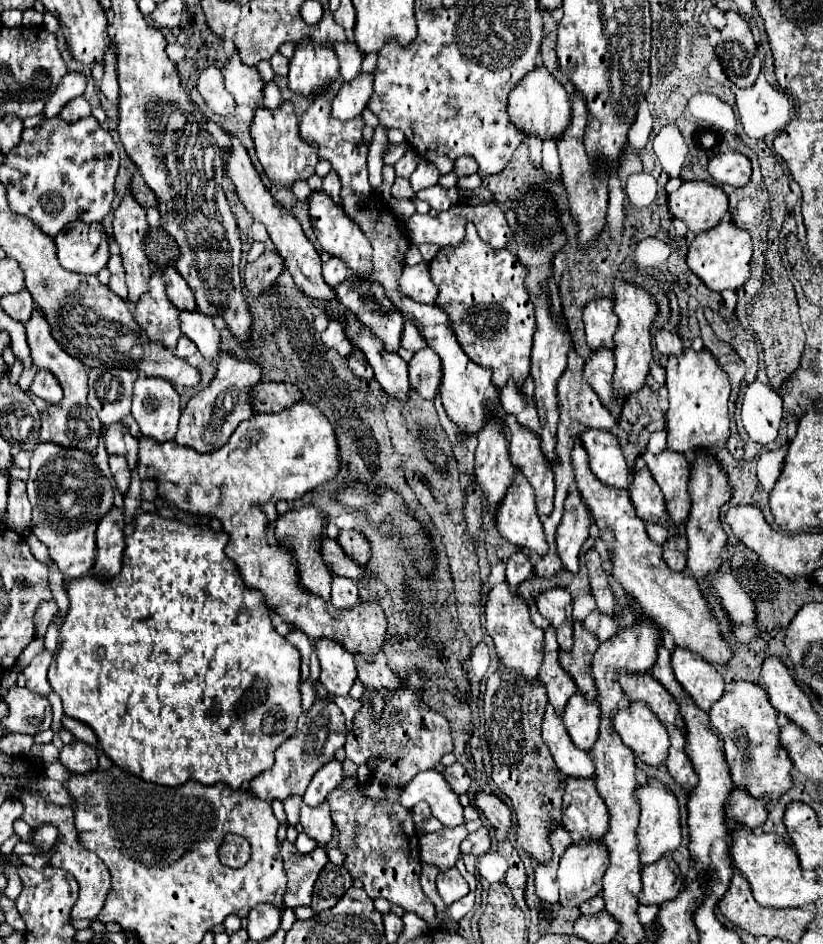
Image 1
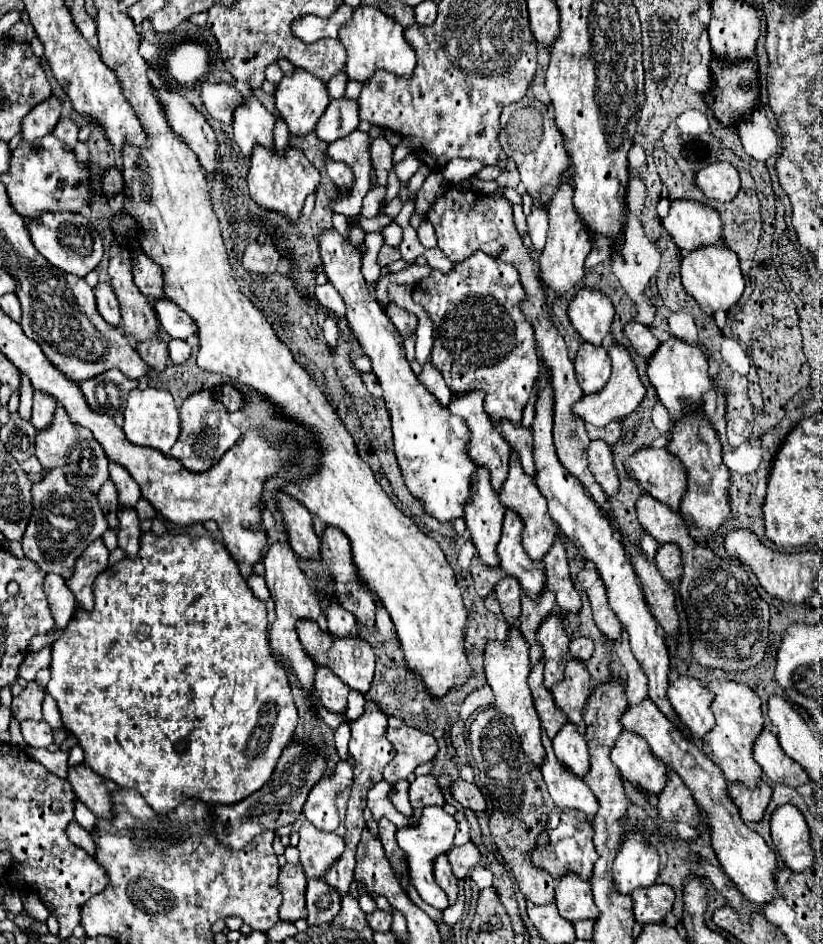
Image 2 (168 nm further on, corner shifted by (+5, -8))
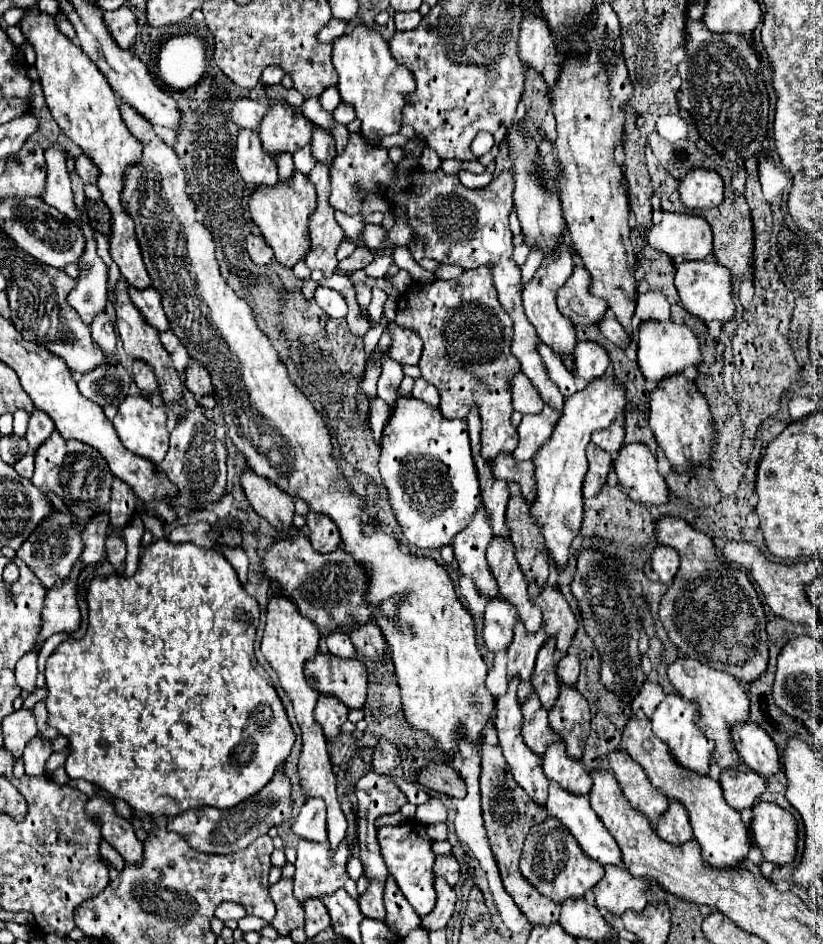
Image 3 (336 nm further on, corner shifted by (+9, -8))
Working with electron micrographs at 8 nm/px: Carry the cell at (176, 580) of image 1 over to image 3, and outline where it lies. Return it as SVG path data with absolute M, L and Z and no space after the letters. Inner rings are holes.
M156 539L154 543L150 543L148 547L144 547L142 555L140 555L140 565L138 565L138 571L132 575L132 577L114 577L114 575L108 575L108 577L94 577L90 581L90 587L88 587L88 631L82 639L68 639L68 641L62 641L54 651L52 655L48 657L46 661L46 687L48 687L48 699L46 699L46 707L48 707L48 725L58 729L60 735L68 737L70 739L70 747L72 747L72 753L68 755L64 767L66 767L66 773L70 779L86 779L102 789L106 789L108 793L112 793L112 797L118 797L118 799L124 799L134 811L138 813L144 813L144 815L166 815L166 817L176 817L178 813L186 811L186 809L192 809L192 807L204 807L204 805L210 805L210 807L218 807L218 809L230 809L230 807L236 807L240 801L252 797L254 793L258 793L276 773L276 769L286 761L292 745L294 745L294 729L288 721L288 715L286 715L286 709L274 689L274 683L270 681L270 675L264 671L264 667L260 667L256 663L256 657L254 657L254 637L256 637L256 629L258 629L258 623L260 623L260 607L256 603L254 597L250 597L242 583L238 581L238 575L234 571L234 567L224 559L224 555L218 551L218 549L204 549L204 547L198 547L194 543L172 543L168 539Z

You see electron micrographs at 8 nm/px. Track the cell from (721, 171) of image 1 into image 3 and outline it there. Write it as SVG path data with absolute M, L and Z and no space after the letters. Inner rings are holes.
M692 169L680 179L678 191L688 209L718 207L724 197L724 181L712 169Z

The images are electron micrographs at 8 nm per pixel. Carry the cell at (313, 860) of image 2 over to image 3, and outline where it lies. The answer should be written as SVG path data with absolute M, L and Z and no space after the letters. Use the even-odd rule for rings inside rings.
M298 839L296 845L298 859L296 859L296 873L294 873L294 895L298 901L304 901L308 897L322 897L326 893L334 893L338 887L344 887L352 899L358 899L360 893L356 891L356 883L346 873L346 861L350 857L348 841L344 839L336 853L330 851L330 845L326 841L322 843L310 843L310 839Z

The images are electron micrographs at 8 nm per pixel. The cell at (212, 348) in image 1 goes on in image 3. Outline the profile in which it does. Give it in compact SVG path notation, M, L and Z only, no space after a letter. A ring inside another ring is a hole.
M128 287L128 293L130 293L132 303L140 309L140 313L146 317L146 321L150 325L154 325L158 331L168 329L168 319L166 319L162 301L158 299L158 291L154 291L154 287L148 287L148 289L142 289L142 291Z

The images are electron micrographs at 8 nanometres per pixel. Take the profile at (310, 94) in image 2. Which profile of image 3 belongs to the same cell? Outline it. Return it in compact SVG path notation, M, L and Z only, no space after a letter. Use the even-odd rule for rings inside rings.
M270 103L270 111L268 115L262 119L260 123L260 137L262 137L262 145L264 149L270 153L270 155L278 155L282 151L288 151L288 153L294 153L298 151L300 147L308 145L310 143L310 137L312 137L312 119L306 119L306 115L302 115L298 111L300 107L294 107L294 105L288 105L288 103Z

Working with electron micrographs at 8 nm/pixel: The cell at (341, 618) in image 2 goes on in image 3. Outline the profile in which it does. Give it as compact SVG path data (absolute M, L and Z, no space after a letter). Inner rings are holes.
M334 631L334 635L326 635L326 643L328 643L328 651L334 653L336 657L342 657L342 659L356 657L356 649L350 637L342 635L342 631Z

